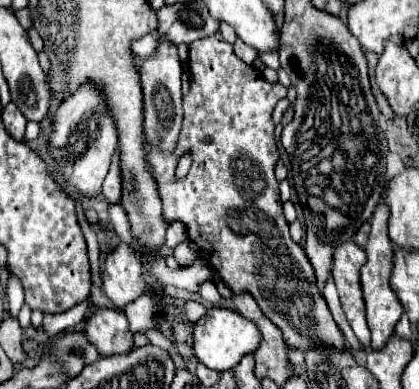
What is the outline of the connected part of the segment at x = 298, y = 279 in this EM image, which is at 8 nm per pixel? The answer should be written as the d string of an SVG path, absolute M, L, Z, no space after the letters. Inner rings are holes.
M217 32L213 38L203 38L203 40L197 40L197 42L193 42L193 44L189 46L189 70L191 70L191 90L189 90L187 96L183 96L183 114L185 114L185 118L183 118L183 128L181 128L181 136L179 136L179 146L177 146L177 150L173 152L173 154L179 154L179 156L183 154L183 150L191 150L191 152L193 152L193 166L191 166L187 178L175 180L173 174L175 174L175 166L177 166L177 164L165 164L165 154L153 150L153 148L147 144L147 158L149 158L151 170L153 170L153 174L155 174L157 186L159 186L159 196L161 196L161 200L163 200L163 218L165 218L167 222L171 222L171 220L183 220L183 222L185 222L189 240L197 244L197 248L199 248L199 252L201 252L201 258L205 258L205 260L219 272L219 276L229 284L229 288L233 290L233 294L239 294L239 292L245 290L245 292L249 292L249 294L255 298L255 302L259 304L261 312L283 332L283 340L285 340L285 346L287 346L289 350L297 348L297 350L307 352L307 350L315 350L319 344L329 344L329 346L333 346L335 350L341 350L341 352L343 352L343 350L351 350L349 344L347 344L347 340L345 340L345 336L343 336L343 332L341 332L341 328L335 324L335 320L333 320L333 316L331 316L331 310L329 310L325 298L321 296L321 290L319 290L319 286L317 286L317 278L315 278L313 266L311 266L311 262L309 262L309 258L307 258L303 246L297 244L297 242L291 238L291 234L289 234L289 222L287 222L285 216L283 216L283 202L281 202L281 196L279 196L279 184L277 184L277 178L275 178L275 174L273 174L275 162L279 160L279 148L277 148L277 140L275 140L275 134L273 134L273 132L275 132L275 124L273 124L273 120L271 120L271 114L273 114L275 104L277 104L283 96L287 96L287 88L285 88L283 84L279 84L279 82L269 84L253 66L241 62L241 60L233 54L233 46L227 44L227 42L221 38L219 32Z

